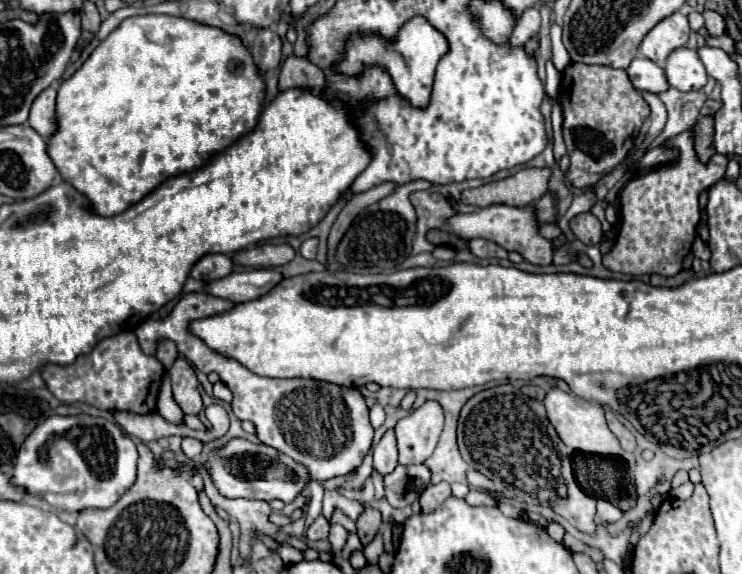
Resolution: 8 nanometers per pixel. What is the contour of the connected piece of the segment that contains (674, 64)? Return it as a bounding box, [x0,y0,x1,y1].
[665,47,707,91]

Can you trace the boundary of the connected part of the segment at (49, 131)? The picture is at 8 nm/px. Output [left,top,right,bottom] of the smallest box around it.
[29,87,57,139]

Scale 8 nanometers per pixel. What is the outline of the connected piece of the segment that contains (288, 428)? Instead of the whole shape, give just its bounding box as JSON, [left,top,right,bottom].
[135,293,373,481]

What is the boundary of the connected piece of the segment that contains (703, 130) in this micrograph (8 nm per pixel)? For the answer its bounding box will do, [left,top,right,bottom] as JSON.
[695,117,715,163]

